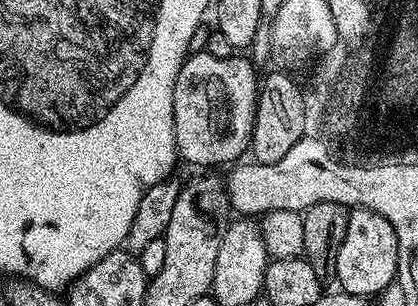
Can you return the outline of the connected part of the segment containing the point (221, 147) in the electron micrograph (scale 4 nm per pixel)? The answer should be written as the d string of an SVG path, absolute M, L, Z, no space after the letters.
M207 51L197 52L188 55L184 60L181 70L177 74L177 82L173 86L173 126L175 127L175 151L180 161L188 160L191 164L196 164L196 169L199 170L215 170L218 164L227 164L231 166L240 159L239 156L248 151L251 146L251 135L253 134L253 126L255 125L255 102L259 98L259 85L261 83L260 77L255 77L255 71L257 71L256 65L252 63L246 55L236 54L229 58L213 58L213 54L209 54Z

